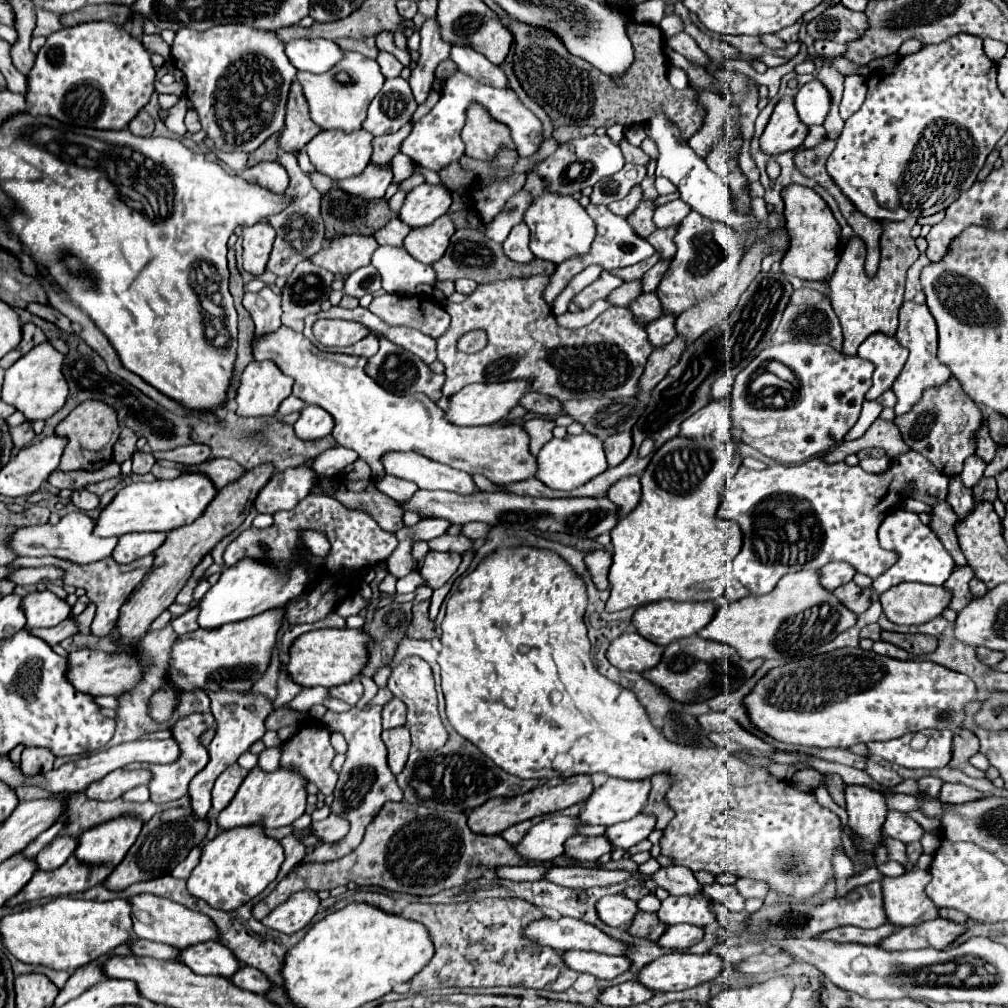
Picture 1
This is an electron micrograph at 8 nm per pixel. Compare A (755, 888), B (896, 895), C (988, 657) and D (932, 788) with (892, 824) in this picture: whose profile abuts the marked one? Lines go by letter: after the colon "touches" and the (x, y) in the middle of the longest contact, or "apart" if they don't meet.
A: apart
B: apart
C: apart
D: apart

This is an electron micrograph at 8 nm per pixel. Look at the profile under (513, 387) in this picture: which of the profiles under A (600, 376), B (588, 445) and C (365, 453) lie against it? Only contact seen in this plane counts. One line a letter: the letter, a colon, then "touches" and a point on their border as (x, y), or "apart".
A: touches (492, 382)
B: apart
C: touches (466, 426)

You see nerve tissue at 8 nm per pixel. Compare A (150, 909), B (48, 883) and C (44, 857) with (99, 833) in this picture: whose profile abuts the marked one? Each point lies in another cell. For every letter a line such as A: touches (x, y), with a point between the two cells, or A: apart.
A: apart
B: touches (89, 864)
C: touches (77, 845)

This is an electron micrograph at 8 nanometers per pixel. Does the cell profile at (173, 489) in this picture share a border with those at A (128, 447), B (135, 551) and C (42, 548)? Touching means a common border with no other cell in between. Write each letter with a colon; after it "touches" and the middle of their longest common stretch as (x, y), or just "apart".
A: apart
B: touches (142, 531)
C: touches (101, 536)

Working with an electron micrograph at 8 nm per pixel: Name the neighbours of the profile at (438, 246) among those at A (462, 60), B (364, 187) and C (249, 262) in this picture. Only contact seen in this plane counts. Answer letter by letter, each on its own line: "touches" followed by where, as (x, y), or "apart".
A: apart
B: apart
C: apart

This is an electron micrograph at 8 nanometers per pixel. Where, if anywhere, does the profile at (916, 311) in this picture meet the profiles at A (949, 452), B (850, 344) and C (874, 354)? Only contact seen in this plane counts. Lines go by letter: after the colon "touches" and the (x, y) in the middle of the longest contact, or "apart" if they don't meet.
A: touches (921, 394)
B: touches (897, 317)
C: touches (904, 363)

